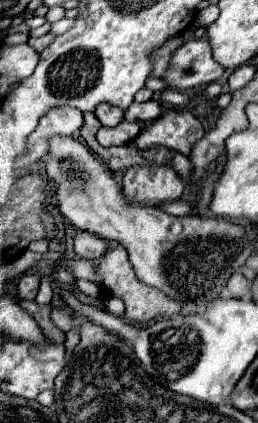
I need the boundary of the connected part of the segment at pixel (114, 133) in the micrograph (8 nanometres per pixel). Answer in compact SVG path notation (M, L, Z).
M124 120L114 128L102 126L96 134L96 140L100 142L100 146L122 146L122 144L128 144L128 140L132 142L140 130L142 130L140 122L126 122Z

